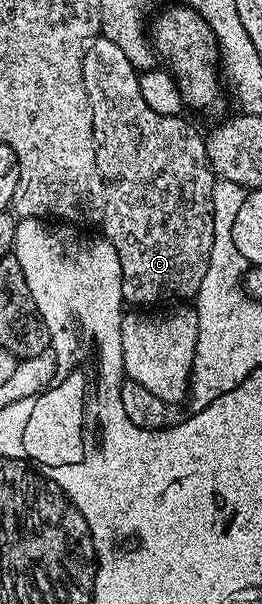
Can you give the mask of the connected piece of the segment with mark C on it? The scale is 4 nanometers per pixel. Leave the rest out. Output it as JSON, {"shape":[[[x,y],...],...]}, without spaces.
{"shape":[[[99,36],[84,49],[83,79],[85,80],[85,92],[89,96],[89,104],[93,112],[97,168],[101,172],[105,187],[103,199],[107,201],[101,223],[101,229],[103,229],[101,234],[113,244],[113,248],[117,248],[117,260],[121,260],[124,303],[131,305],[132,302],[135,305],[132,307],[135,308],[151,308],[156,304],[175,304],[180,300],[194,299],[195,294],[201,288],[201,280],[205,280],[207,261],[214,244],[213,190],[216,176],[209,165],[206,141],[201,137],[201,134],[199,138],[198,132],[183,119],[183,116],[161,115],[153,112],[153,108],[149,108],[149,104],[145,104],[145,96],[141,96],[137,68],[131,63],[129,56],[125,56],[125,52],[121,52],[121,48],[117,48],[117,44],[113,44],[113,40]]]}

